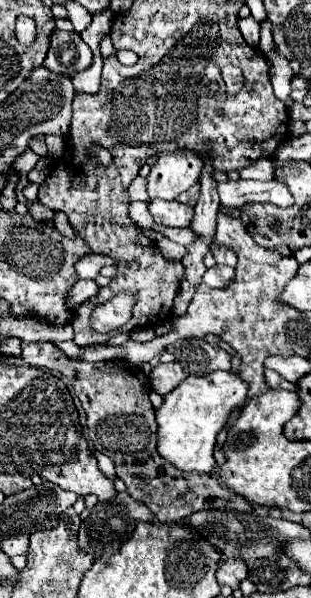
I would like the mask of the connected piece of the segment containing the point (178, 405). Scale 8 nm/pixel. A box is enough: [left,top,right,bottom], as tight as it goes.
[155,371,249,473]

